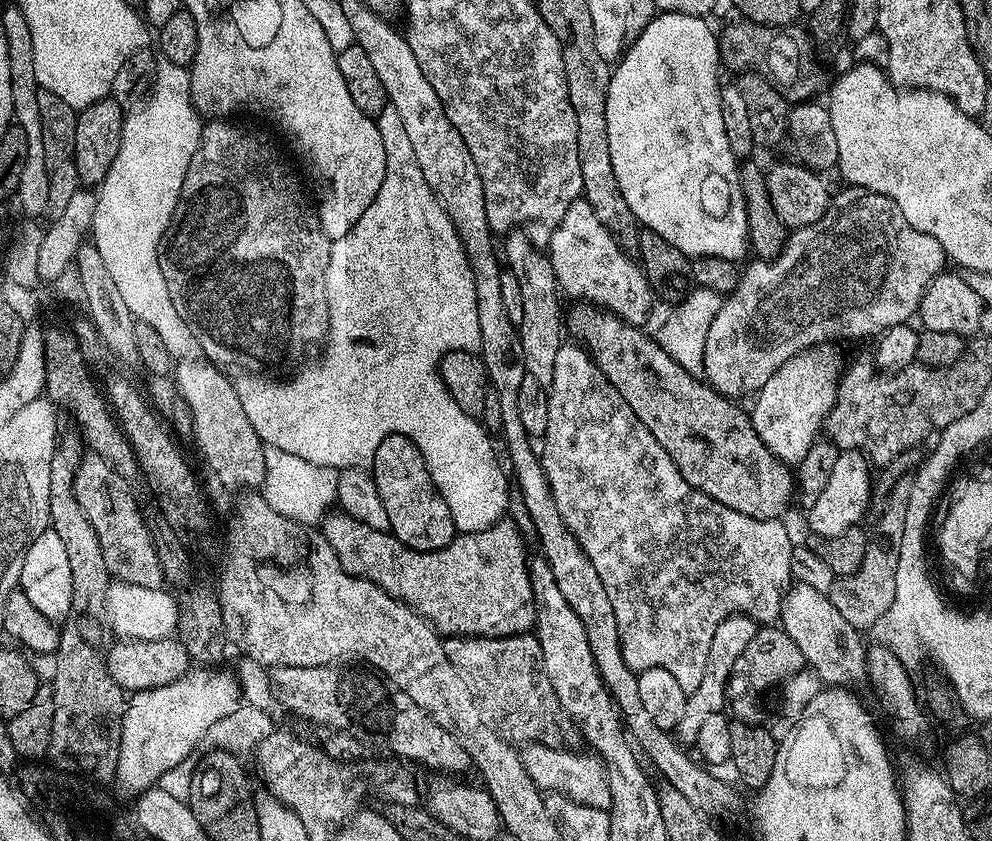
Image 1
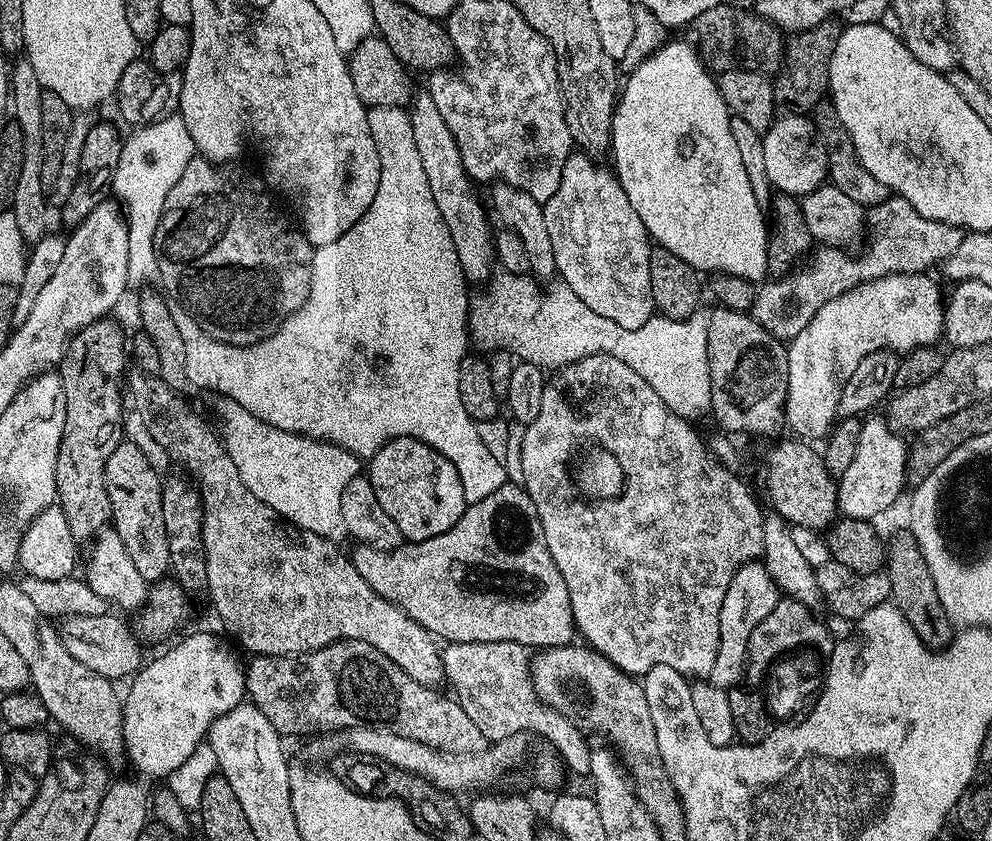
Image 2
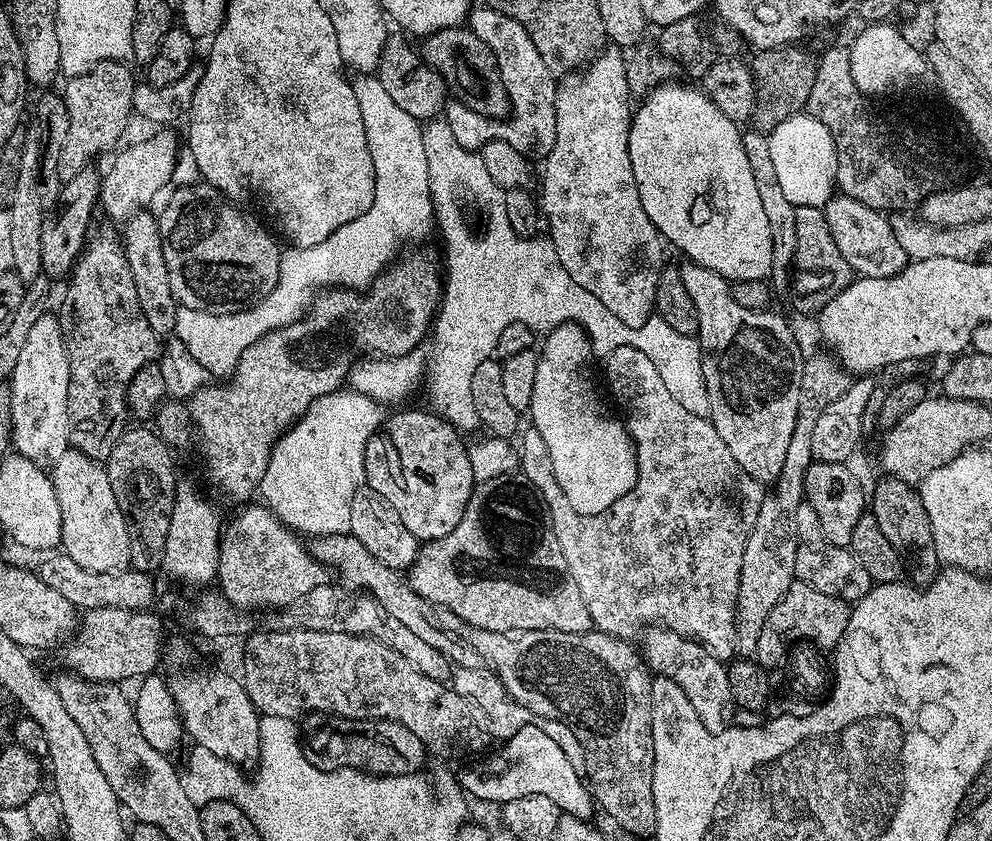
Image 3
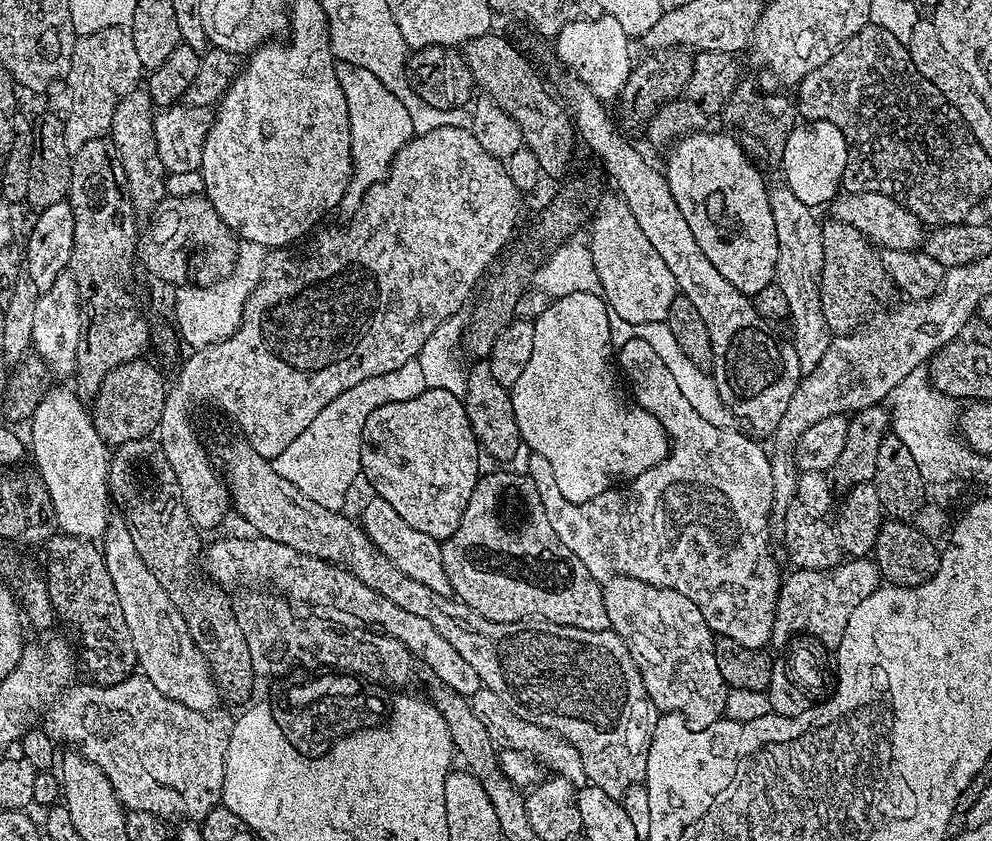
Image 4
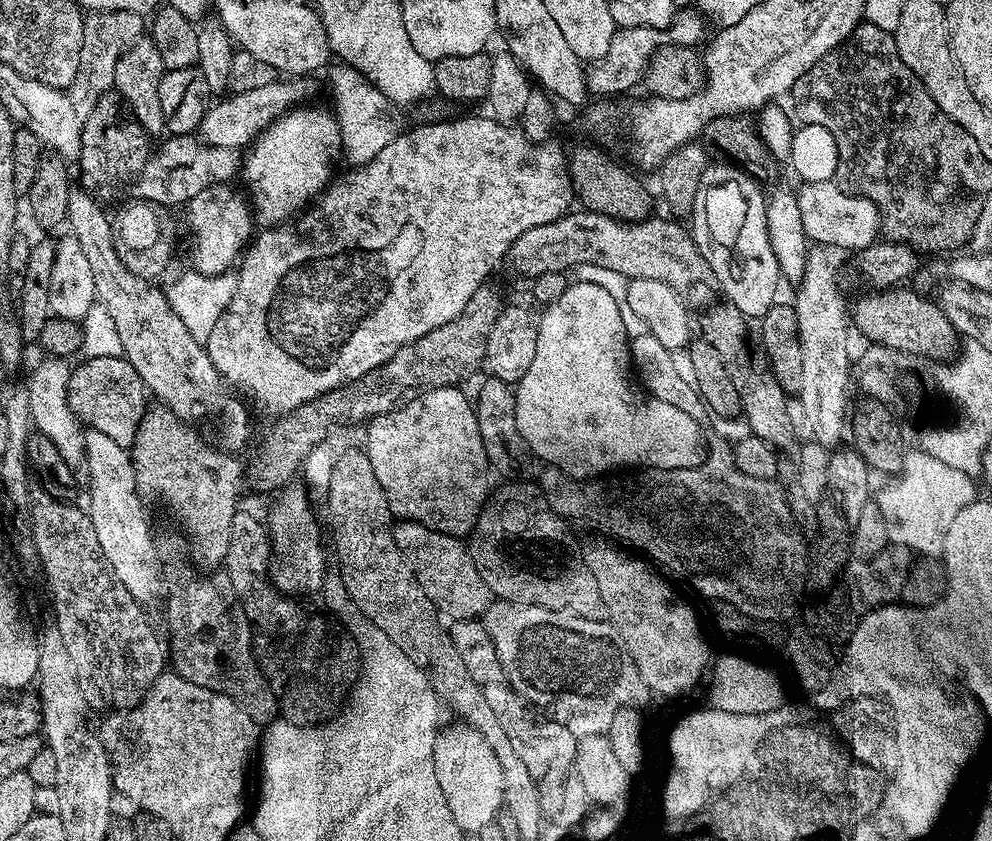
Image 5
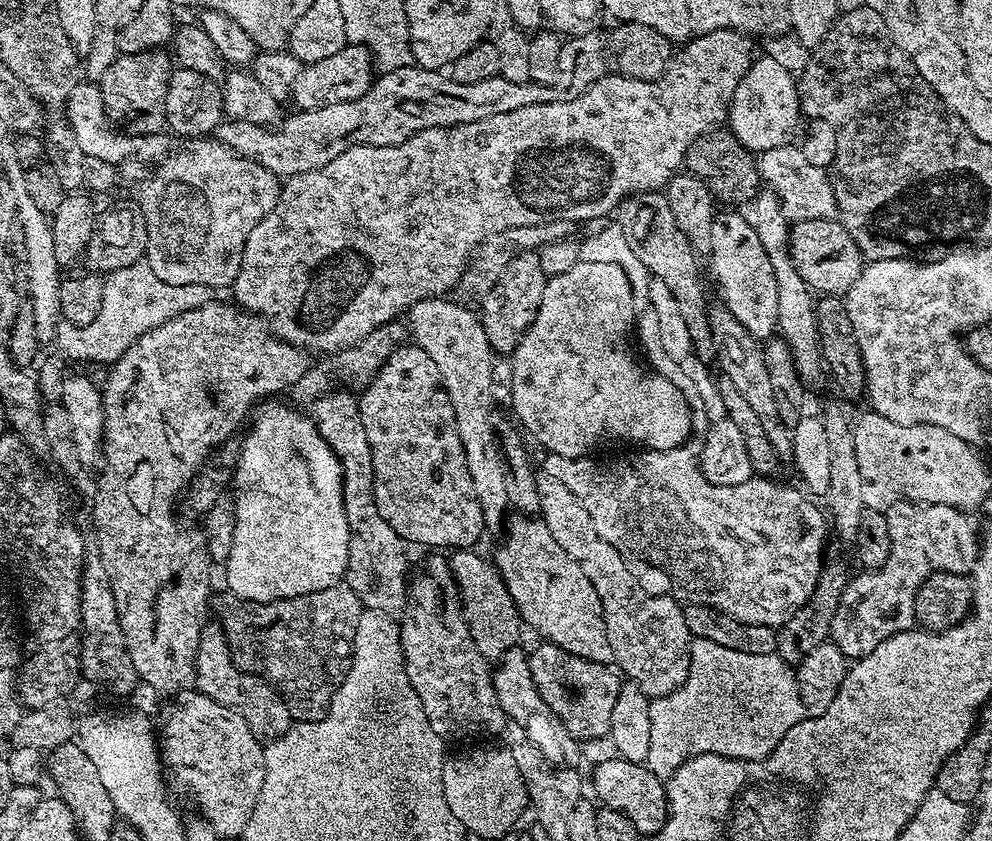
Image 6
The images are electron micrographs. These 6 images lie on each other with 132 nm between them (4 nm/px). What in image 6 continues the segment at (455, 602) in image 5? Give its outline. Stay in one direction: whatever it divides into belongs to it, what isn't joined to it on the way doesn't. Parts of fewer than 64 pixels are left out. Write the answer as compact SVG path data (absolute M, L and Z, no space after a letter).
M456 550L451 553L452 576L460 589L460 599L464 617L472 635L474 646L489 662L499 662L510 649L517 647L522 629L520 612L516 608L514 598L500 577L500 571L491 559L483 560L476 550Z

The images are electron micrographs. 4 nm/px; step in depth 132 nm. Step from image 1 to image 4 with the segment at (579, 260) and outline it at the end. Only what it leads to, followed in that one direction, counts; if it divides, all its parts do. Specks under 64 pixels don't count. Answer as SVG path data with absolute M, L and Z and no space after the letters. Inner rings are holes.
M597 14L583 20L569 20L568 23L562 26L562 30L554 38L554 44L556 44L556 54L561 62L573 72L569 73L579 83L585 84L600 101L615 101L619 97L622 86L626 86L626 78L632 73L634 57L632 57L631 50L628 49L630 37L626 34L626 30L622 30L622 25L615 18ZM619 203L616 204L601 212L599 209L590 220L592 237L587 237L586 243L594 262L595 283L611 314L618 318L630 324L667 321L670 302L674 302L678 294L674 274L670 274L666 262L658 258L658 250L650 246L650 238L638 230L634 214L630 214L630 210Z

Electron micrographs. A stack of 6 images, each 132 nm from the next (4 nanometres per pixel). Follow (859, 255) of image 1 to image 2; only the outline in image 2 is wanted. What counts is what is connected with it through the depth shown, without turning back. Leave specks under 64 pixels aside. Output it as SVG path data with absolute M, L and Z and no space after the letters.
M895 194L889 195L887 200L867 209L866 243L861 256L851 256L851 251L842 248L817 247L791 272L761 283L750 314L771 336L790 342L802 334L802 330L806 330L810 318L814 318L814 314L818 314L826 302L883 276L897 276L903 272L927 273L932 270L928 268L935 264L936 267L943 265L949 252L962 246L965 235L965 229L922 218L922 214L918 214L910 202Z

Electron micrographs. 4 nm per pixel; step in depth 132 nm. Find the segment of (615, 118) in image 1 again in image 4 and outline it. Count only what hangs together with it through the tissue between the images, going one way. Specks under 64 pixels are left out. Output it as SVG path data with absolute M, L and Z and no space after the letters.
M720 130L712 131L689 132L688 135L681 135L671 145L672 153L668 156L668 168L666 167L668 186L674 202L678 204L678 210L682 210L682 218L686 218L694 239L698 246L702 246L702 254L714 262L718 274L722 274L730 286L753 298L776 279L778 233L774 230L774 214L770 214L769 185L764 184L760 177L761 169L749 160L734 137Z

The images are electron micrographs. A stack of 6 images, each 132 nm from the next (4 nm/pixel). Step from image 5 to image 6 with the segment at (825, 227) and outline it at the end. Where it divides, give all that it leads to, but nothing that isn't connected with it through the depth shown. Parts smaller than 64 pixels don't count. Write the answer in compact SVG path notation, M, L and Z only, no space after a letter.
M787 143L774 150L766 150L755 157L755 162L759 179L775 192L785 217L790 222L812 218L831 220L837 215L829 173L825 169L813 166L806 159L806 154L802 154L799 146Z

